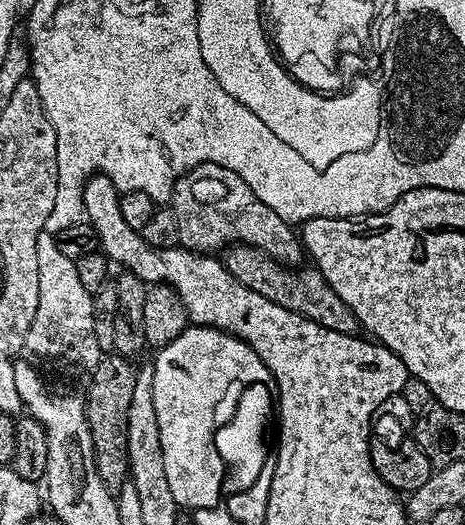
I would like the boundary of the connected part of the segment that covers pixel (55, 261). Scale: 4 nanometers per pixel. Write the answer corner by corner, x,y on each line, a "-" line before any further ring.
43,231
37,238
39,302
27,336
26,349
33,355
93,371
103,360
95,328
94,295
85,290
75,261
61,253
54,235

